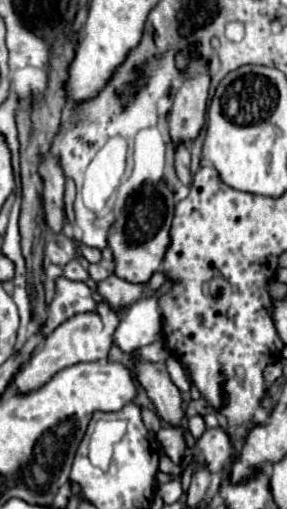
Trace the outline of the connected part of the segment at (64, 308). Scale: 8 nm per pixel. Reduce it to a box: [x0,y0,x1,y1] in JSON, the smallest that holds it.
[24,278,94,354]

